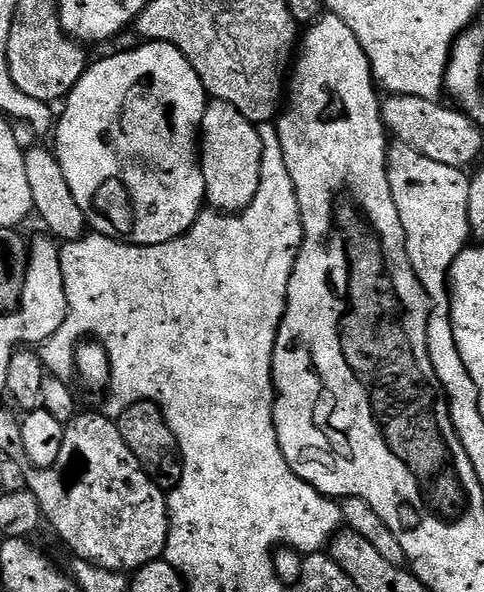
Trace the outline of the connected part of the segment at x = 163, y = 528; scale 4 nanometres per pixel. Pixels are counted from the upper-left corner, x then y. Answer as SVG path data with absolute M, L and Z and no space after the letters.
M82 415L71 421L66 430L62 461L66 465L66 473L62 467L46 467L41 471L27 472L26 483L29 492L40 503L45 524L58 532L68 548L74 549L73 556L125 575L133 574L153 561L163 560L172 520L170 508L166 505L167 494L146 474L140 459L132 455L128 443L124 443L124 435L120 435L113 420L105 415Z

